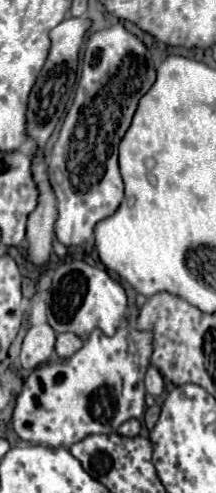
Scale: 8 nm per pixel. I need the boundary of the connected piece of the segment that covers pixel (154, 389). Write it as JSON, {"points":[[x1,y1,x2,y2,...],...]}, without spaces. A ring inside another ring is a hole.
{"points":[[149,367,147,369,147,373,145,373,145,389,147,389,147,393,149,395,153,395,153,397,157,397,157,395,161,395,161,391,163,391,163,377,161,377,161,373,157,371,157,367]]}

